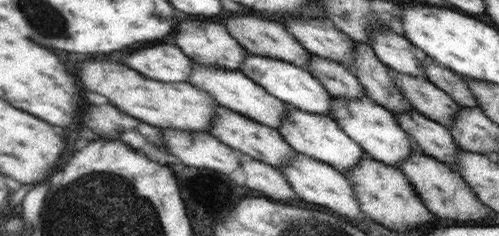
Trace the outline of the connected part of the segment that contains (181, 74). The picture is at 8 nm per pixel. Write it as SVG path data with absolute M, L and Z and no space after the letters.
M171 44L145 46L125 58L119 58L119 62L129 64L129 68L137 68L137 72L150 79L165 82L188 82L193 66L193 60L180 47Z

